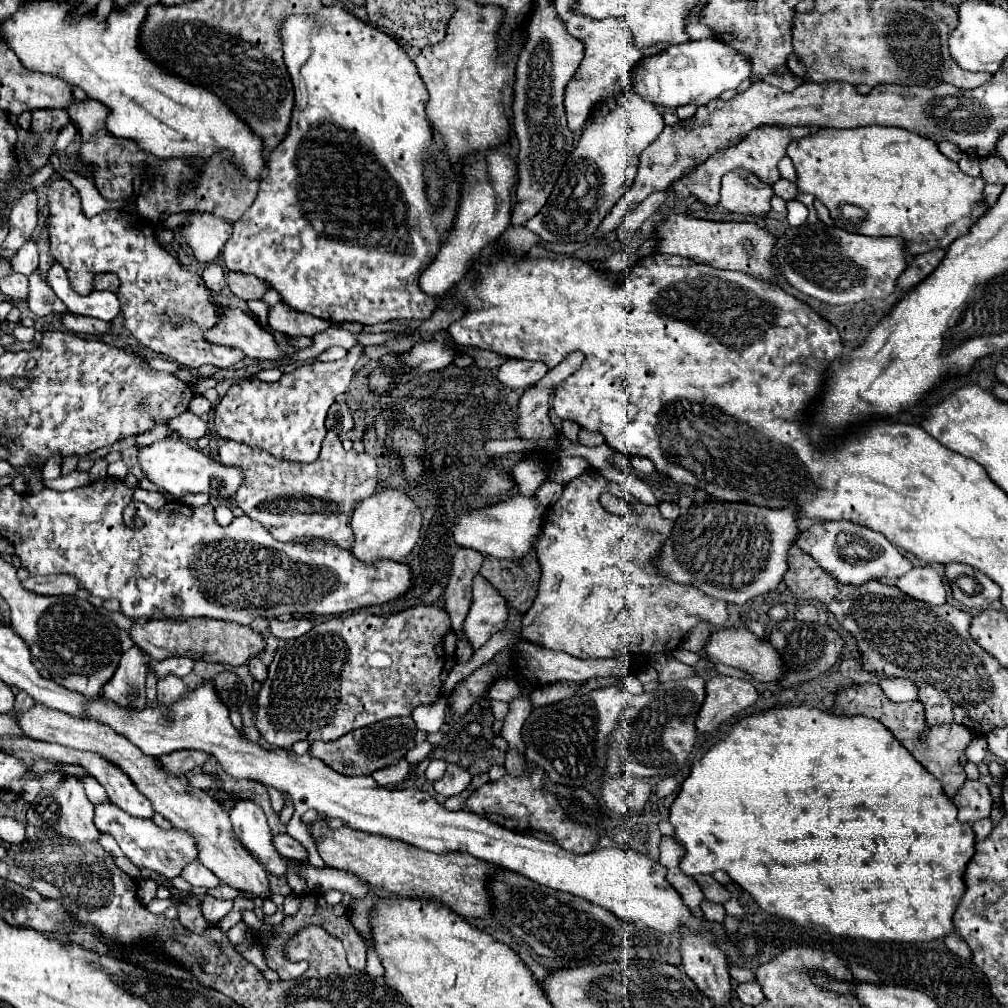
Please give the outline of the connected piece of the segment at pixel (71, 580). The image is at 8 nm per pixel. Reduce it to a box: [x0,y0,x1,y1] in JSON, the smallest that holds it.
[23,575,77,595]

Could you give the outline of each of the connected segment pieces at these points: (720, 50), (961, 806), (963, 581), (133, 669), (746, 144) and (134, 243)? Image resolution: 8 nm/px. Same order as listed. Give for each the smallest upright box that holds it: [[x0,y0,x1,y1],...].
[[635,37,751,109],[953,781,993,823],[945,563,1001,609],[103,645,147,709],[671,125,811,205],[47,177,245,369]]

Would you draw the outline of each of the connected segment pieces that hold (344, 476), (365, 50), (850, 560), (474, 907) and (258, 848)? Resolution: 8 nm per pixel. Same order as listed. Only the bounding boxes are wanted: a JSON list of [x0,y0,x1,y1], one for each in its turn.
[[217,431,377,549],[223,3,457,325],[795,521,913,585],[309,821,499,919],[229,799,289,875]]

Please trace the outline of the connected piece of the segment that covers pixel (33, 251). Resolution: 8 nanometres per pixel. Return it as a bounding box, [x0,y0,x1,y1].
[11,241,39,277]

